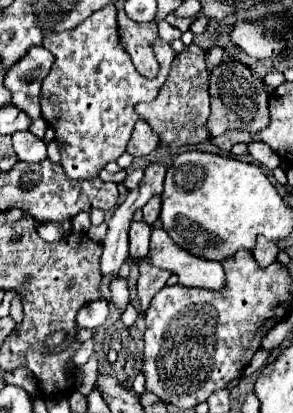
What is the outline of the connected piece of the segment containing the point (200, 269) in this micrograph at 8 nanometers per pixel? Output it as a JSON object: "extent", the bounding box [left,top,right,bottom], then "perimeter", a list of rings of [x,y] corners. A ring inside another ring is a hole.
{"extent":[145,228,225,290],"perimeter":[[[163,228],[151,232],[151,244],[145,258],[153,266],[173,272],[181,286],[197,286],[209,290],[221,290],[225,286],[223,266],[215,260],[201,260],[181,246],[177,246]]]}

